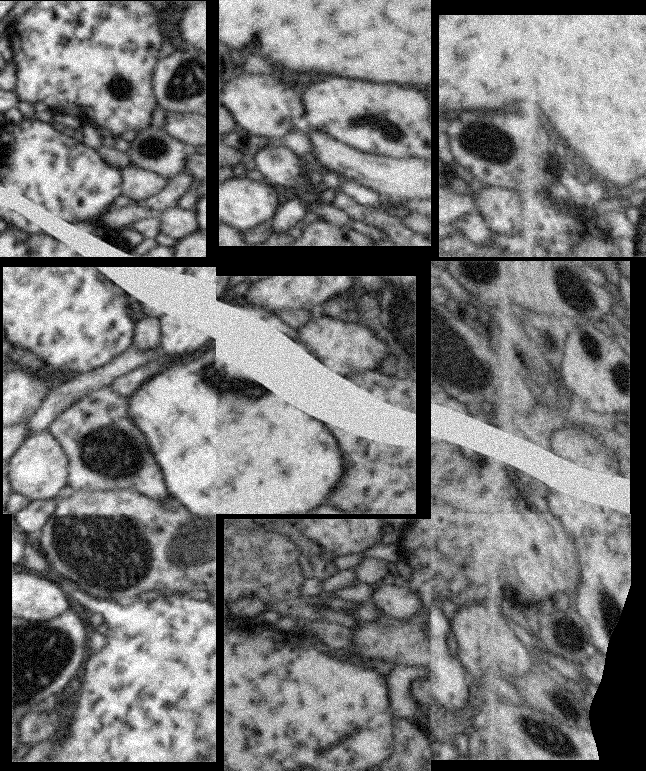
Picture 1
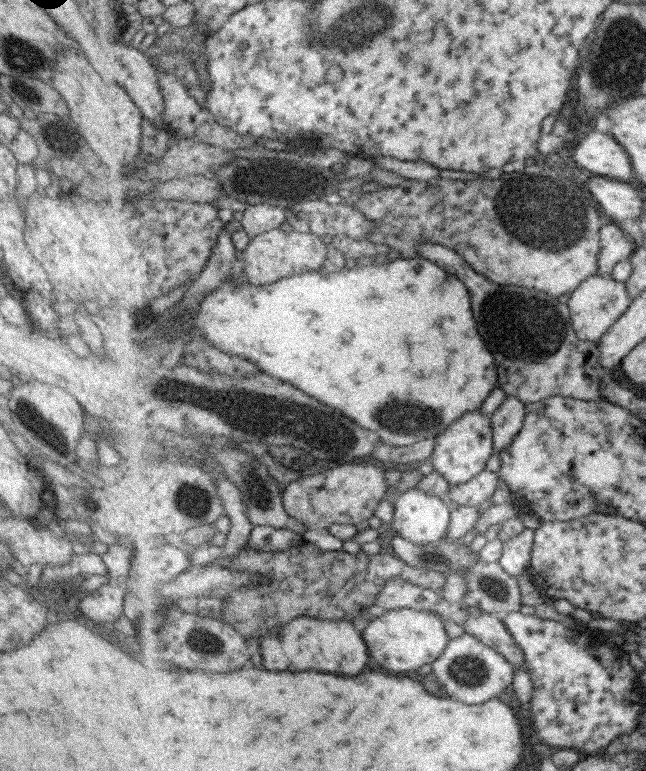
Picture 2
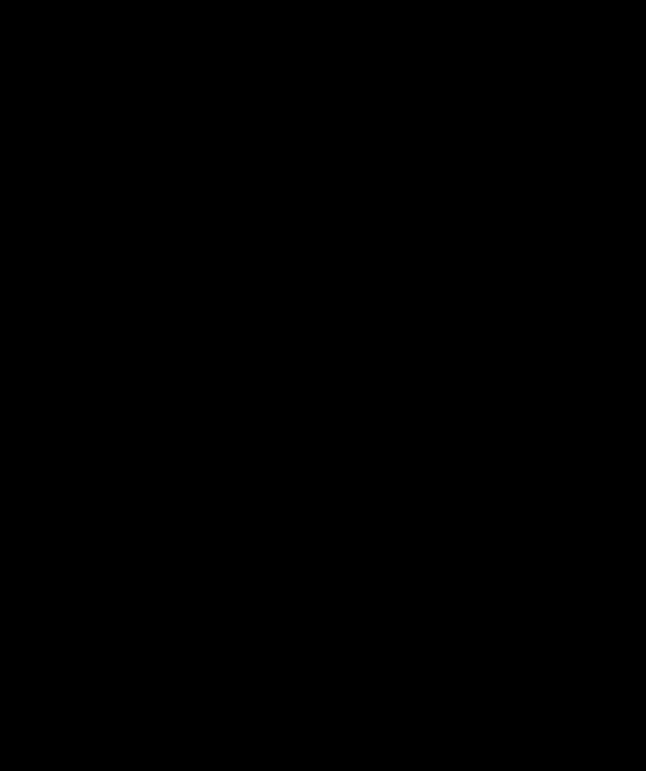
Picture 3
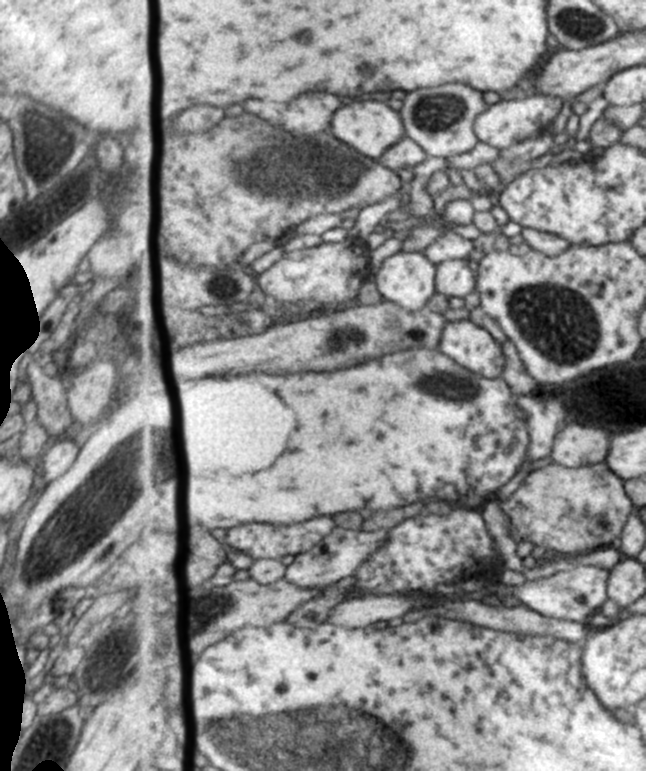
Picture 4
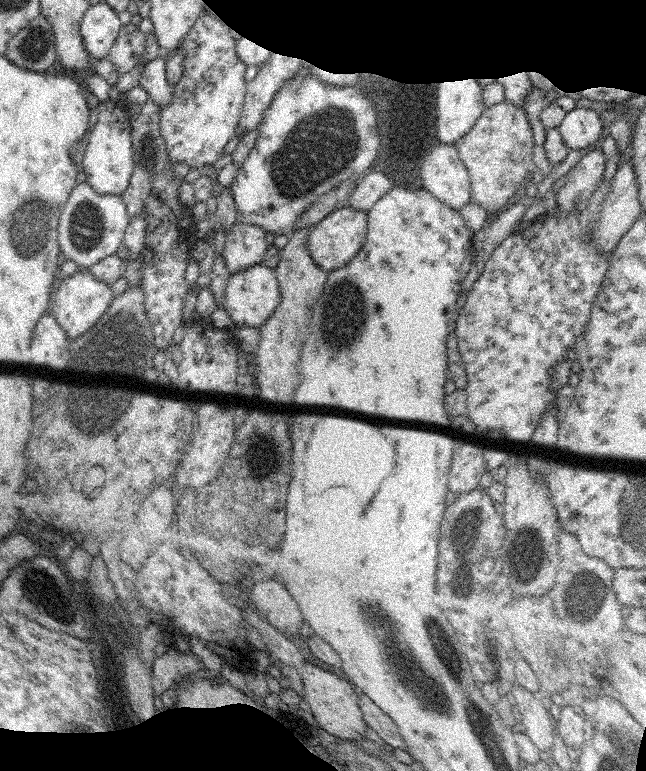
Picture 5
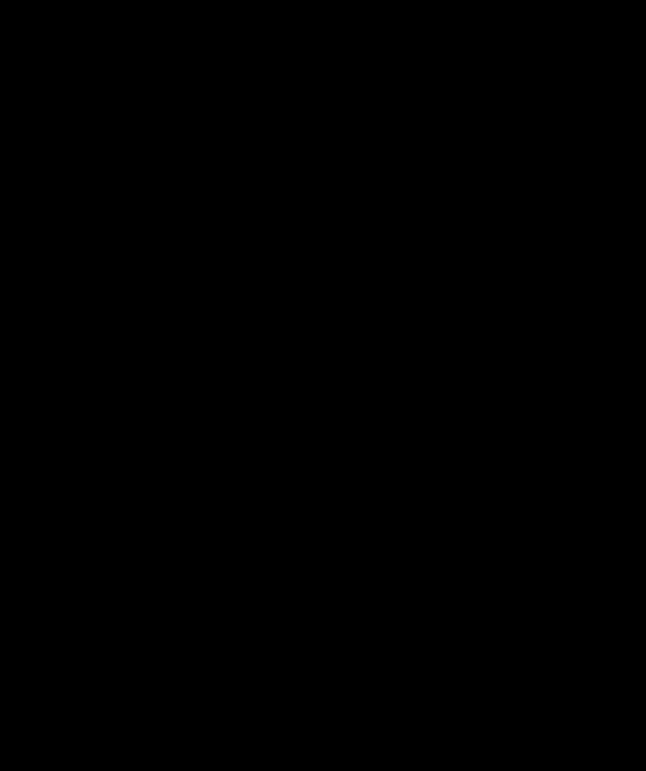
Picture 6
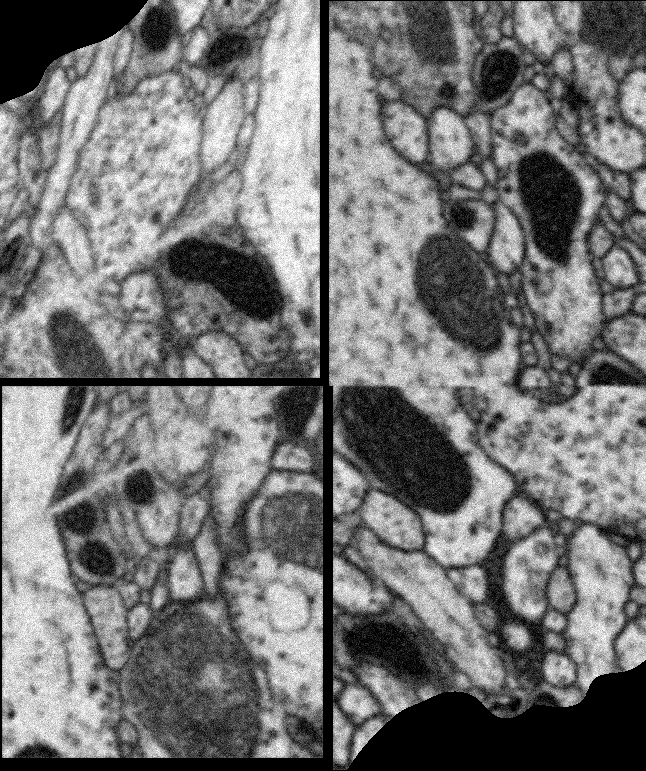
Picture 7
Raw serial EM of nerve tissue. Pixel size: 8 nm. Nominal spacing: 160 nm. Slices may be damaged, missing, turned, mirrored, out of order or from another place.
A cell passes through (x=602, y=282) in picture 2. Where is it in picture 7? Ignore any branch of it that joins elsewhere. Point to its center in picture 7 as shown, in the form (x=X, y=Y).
(x=522, y=519)

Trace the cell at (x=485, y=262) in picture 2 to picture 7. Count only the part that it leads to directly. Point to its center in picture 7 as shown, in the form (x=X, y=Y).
(x=561, y=593)

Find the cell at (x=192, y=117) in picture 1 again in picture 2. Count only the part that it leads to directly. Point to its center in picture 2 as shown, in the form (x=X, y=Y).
(x=491, y=629)

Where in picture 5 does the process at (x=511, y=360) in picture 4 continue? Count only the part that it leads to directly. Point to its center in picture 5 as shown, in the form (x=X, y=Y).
(x=369, y=188)

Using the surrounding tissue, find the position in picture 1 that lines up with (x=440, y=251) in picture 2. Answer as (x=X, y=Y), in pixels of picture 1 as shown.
(x=200, y=519)

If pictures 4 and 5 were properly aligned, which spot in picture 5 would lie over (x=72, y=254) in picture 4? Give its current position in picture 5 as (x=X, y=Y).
(x=136, y=602)

